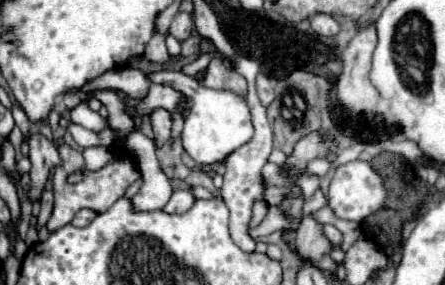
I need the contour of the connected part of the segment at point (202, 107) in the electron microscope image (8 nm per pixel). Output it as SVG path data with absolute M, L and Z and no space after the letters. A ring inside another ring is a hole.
M176 70L157 71L157 73L149 73L147 79L151 83L165 83L171 85L175 89L179 89L181 93L185 93L185 97L193 99L193 109L189 113L189 117L185 119L185 129L181 135L183 141L183 149L201 165L209 165L209 163L217 163L223 161L231 151L239 149L243 143L247 143L253 137L253 125L251 125L251 113L249 107L245 103L243 97L231 93L231 91L215 91L209 89L205 85L201 85L199 81L195 81L193 77L187 77L185 73Z

